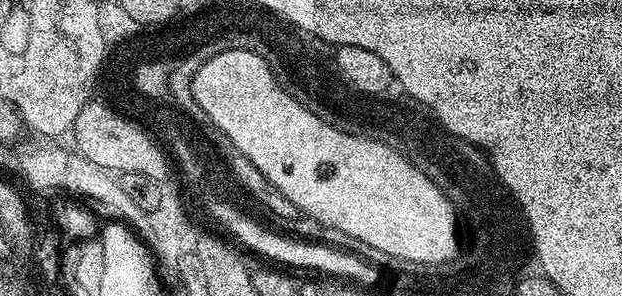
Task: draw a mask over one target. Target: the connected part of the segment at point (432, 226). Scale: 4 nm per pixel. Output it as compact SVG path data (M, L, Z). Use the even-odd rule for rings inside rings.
M240 49L228 50L220 52L216 56L212 56L208 61L196 72L196 76L192 80L192 88L198 110L206 113L209 125L215 126L232 140L232 144L248 156L248 160L252 162L260 170L266 179L280 192L284 192L284 196L288 196L288 200L292 204L296 204L303 214L318 222L319 226L331 226L332 228L340 228L340 232L348 232L348 236L356 236L356 240L364 240L365 245L371 245L372 248L378 248L381 252L386 252L389 256L399 257L400 260L415 261L416 264L428 264L432 266L442 266L450 264L459 257L458 250L458 222L454 219L456 206L450 202L447 193L433 182L424 172L420 171L405 158L400 152L393 150L388 144L378 142L375 139L366 137L363 134L354 134L343 130L339 126L335 126L330 122L326 122L320 116L311 112L304 107L296 99L293 98L274 77L273 71L270 70L269 64L261 58L255 51L244 51Z

